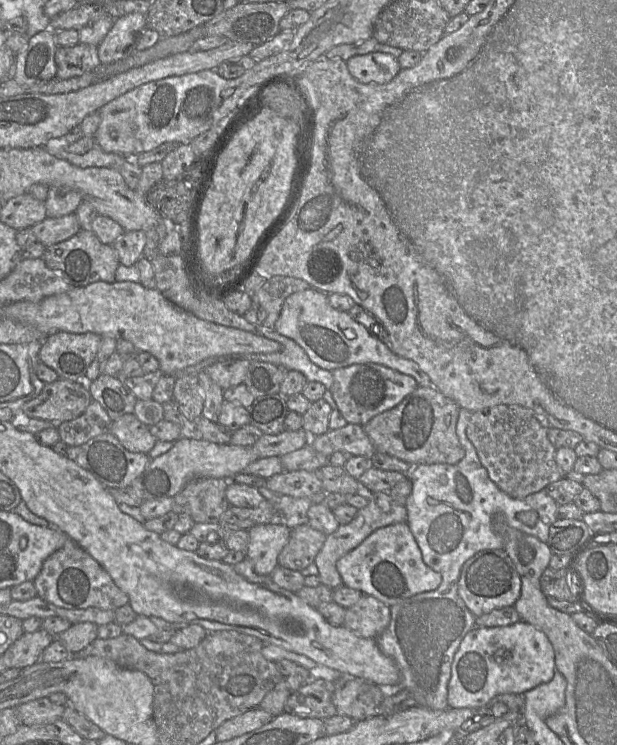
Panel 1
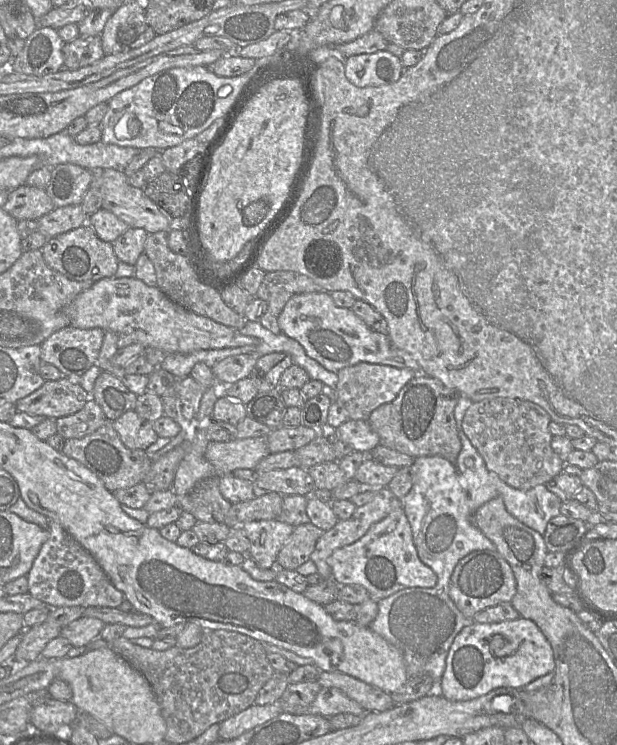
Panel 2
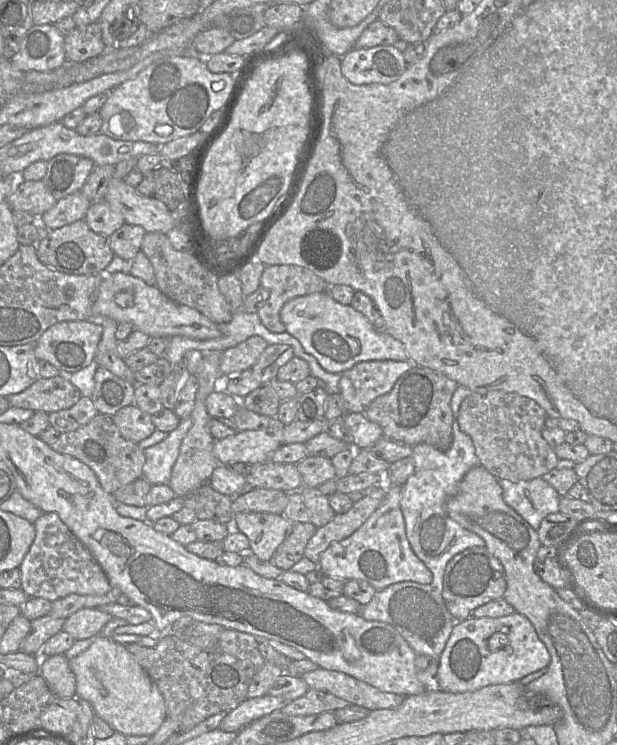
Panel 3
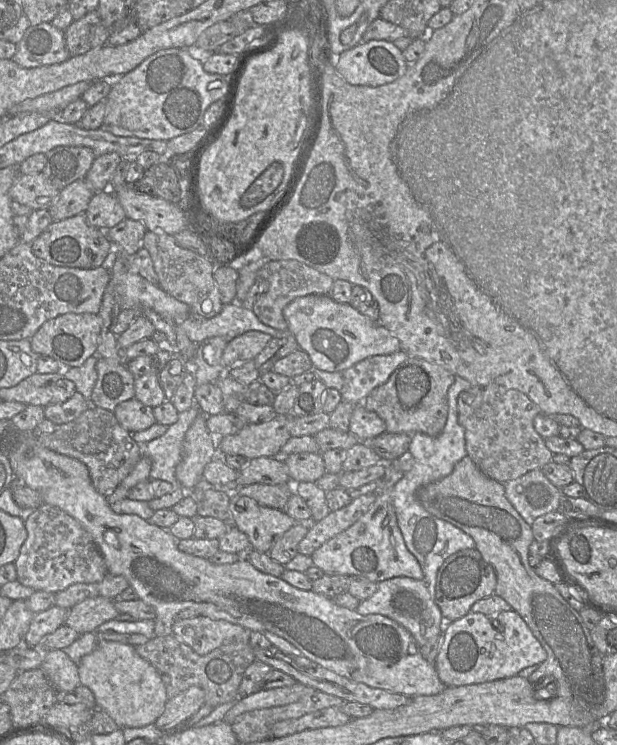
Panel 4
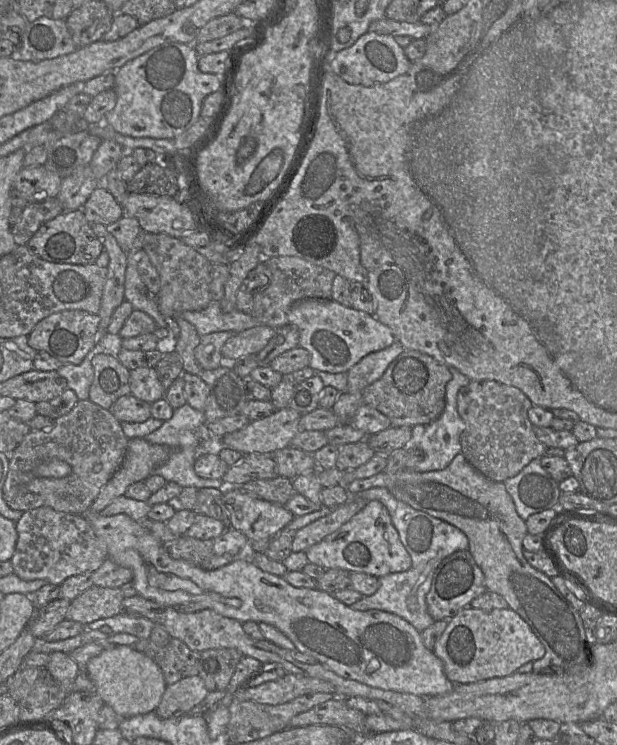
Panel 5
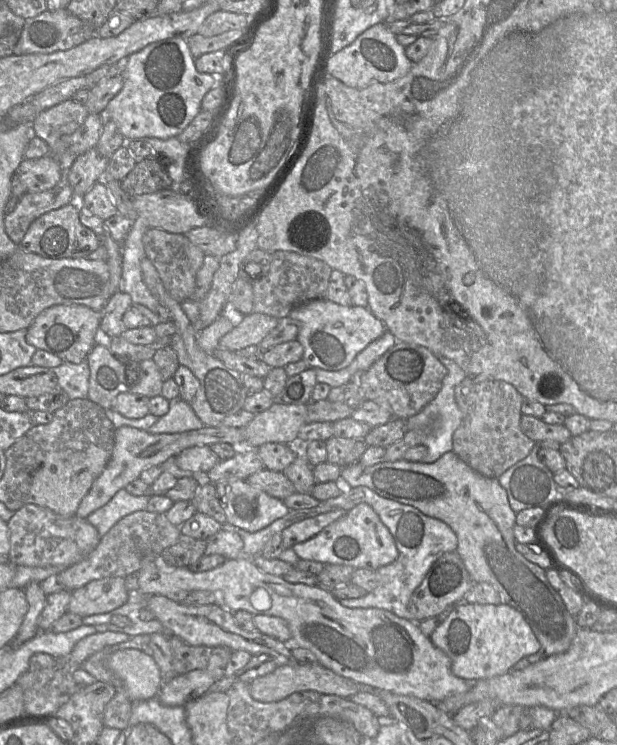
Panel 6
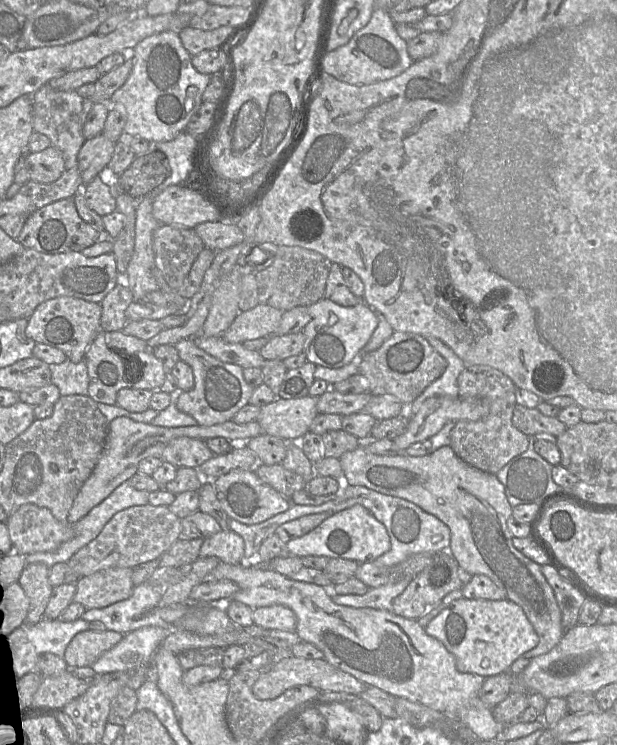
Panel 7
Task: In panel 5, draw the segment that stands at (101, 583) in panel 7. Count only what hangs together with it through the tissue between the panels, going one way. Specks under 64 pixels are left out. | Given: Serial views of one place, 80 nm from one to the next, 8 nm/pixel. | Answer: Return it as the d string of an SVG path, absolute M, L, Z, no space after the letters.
M91 587L71 601L66 619L87 625L123 612L120 588Z

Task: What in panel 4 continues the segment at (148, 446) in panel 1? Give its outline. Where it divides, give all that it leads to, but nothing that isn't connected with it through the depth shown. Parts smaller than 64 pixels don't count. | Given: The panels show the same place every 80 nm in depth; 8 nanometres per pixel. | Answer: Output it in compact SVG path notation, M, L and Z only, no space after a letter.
M136 398L121 402L113 412L119 424L128 432L139 432L156 423L153 408Z

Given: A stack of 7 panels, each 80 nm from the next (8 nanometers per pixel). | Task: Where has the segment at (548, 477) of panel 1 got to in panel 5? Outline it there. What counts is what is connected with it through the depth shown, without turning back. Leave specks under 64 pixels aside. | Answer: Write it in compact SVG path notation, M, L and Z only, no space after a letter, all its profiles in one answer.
M495 380L469 381L457 393L457 411L465 423L461 453L479 472L493 481L504 482L517 475L534 459L541 459L546 446L534 433L528 418L532 402L519 389Z

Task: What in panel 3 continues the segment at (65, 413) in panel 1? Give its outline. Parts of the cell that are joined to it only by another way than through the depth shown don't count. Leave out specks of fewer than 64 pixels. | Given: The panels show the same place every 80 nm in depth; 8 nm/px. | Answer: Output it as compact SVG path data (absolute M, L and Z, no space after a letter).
M58 375L52 378L41 377L24 391L6 398L13 407L50 414L72 407L81 397L76 386Z

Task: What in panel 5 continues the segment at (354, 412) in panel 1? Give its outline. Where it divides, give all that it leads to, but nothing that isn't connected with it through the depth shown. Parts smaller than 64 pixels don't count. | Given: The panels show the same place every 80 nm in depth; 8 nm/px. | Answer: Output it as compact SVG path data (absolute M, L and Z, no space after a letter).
M395 341L391 346L363 357L347 372L346 391L362 393L368 385L382 377L389 364L404 350L402 344Z

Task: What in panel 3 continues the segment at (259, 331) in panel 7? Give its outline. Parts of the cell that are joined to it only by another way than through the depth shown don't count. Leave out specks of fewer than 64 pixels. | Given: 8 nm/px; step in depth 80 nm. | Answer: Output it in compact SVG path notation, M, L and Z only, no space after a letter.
M251 336L240 344L228 348L222 354L220 369L223 375L233 376L251 369L267 347L260 336Z

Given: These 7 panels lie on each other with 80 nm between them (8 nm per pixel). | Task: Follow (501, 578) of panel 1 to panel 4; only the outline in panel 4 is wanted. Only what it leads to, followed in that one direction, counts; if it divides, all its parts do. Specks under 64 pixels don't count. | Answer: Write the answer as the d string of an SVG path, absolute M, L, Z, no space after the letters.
M477 549L460 550L449 556L438 570L435 602L445 621L451 622L468 614L478 600L495 594L496 583L494 568L483 559Z

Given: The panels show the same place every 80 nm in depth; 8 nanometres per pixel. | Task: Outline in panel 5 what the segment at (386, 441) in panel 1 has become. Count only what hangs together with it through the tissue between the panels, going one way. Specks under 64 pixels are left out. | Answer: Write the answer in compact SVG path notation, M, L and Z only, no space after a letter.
M405 349L389 364L380 379L362 391L363 402L387 416L391 427L429 424L445 408L446 384L450 379L446 365L425 353Z

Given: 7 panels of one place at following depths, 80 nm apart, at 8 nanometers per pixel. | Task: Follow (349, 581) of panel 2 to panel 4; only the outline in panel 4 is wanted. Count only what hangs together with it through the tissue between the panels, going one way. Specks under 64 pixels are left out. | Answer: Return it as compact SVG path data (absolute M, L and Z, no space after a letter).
M398 459L387 462L380 485L376 488L375 502L353 525L313 552L311 559L316 567L326 574L360 576L375 583L394 577L423 579L419 562L406 547L393 507L392 492L404 474Z

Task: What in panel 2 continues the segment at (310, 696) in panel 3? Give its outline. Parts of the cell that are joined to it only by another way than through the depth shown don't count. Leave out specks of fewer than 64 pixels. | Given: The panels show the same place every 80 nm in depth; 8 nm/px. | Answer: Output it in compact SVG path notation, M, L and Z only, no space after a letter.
M334 687L321 688L308 709L310 715L321 715L327 718L341 713L364 716L366 711L360 704Z

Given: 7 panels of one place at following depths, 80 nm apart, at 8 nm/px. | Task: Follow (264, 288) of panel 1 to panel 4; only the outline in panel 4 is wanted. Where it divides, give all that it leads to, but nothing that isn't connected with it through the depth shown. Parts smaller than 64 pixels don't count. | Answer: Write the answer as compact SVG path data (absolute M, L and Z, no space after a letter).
M262 260L258 277L269 281L269 289L254 303L252 311L263 324L280 331L288 329L283 310L290 302L307 295L329 295L334 282L330 276L297 260Z

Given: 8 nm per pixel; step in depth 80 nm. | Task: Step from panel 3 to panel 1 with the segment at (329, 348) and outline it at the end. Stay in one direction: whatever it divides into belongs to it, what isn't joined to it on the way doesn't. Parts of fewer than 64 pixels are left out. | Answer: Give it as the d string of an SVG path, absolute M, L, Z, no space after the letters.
M311 287L291 294L284 301L274 330L294 340L309 359L322 369L334 371L353 364L376 363L412 376L419 386L432 386L429 376L416 362L396 355L385 342L372 335L348 312L333 308L328 295Z

